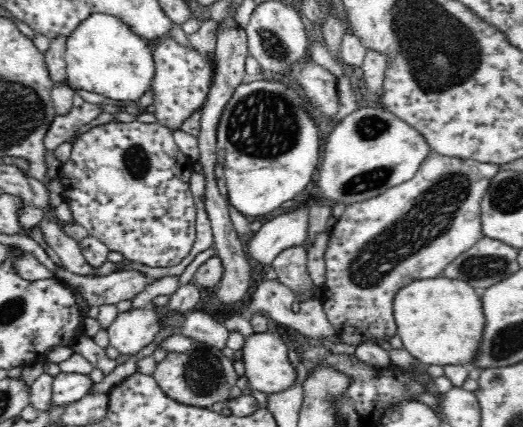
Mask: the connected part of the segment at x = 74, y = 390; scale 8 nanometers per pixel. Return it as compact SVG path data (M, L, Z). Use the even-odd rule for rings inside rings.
M60 373L54 382L51 408L83 399L95 385L91 375L82 375L82 373Z

